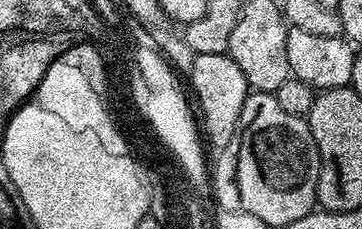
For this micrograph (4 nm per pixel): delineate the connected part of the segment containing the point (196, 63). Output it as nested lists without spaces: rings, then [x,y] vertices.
[[[228,53],[193,55],[191,61],[193,64],[189,67],[189,83],[193,86],[192,94],[199,101],[199,105],[203,105],[204,138],[209,138],[213,147],[225,147],[229,142],[232,144],[238,138],[243,105],[251,93],[247,77]]]

